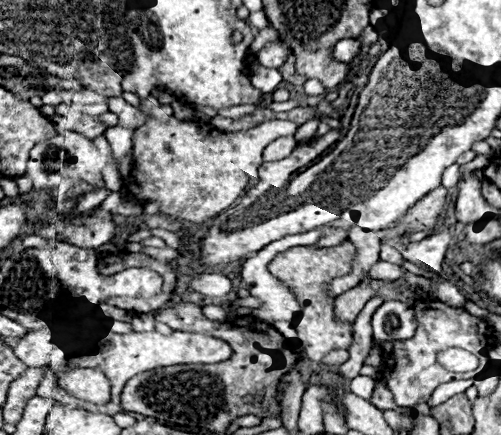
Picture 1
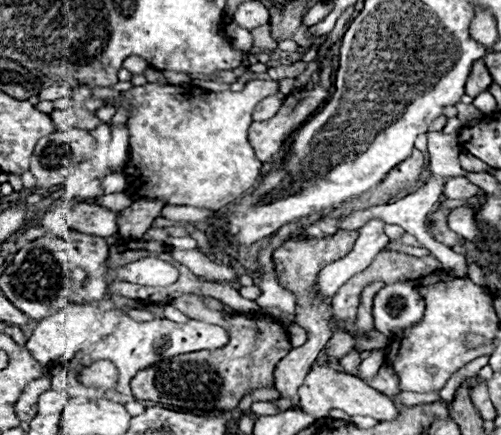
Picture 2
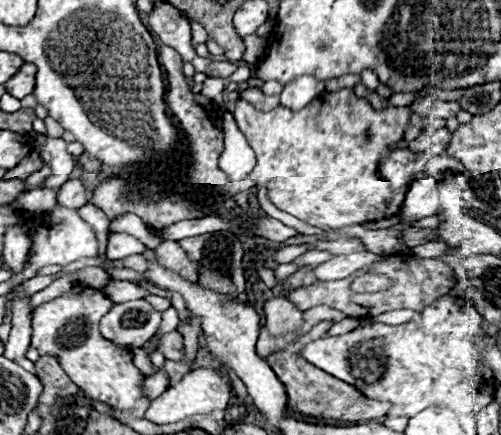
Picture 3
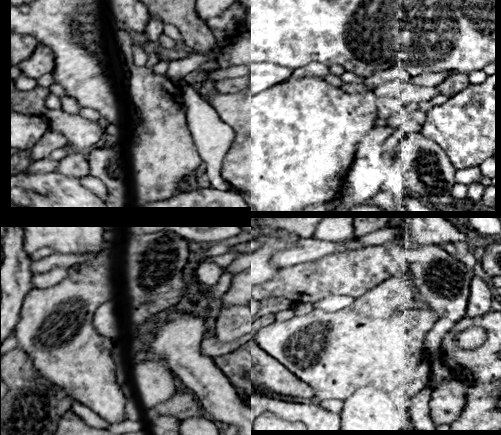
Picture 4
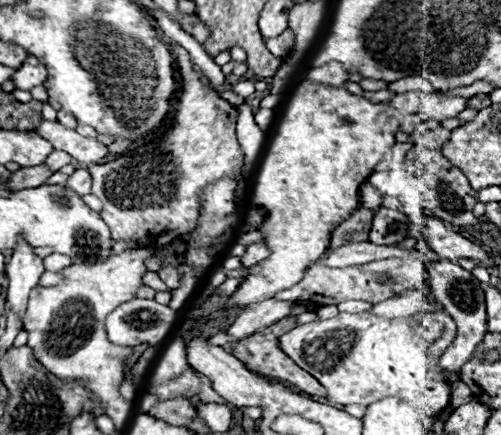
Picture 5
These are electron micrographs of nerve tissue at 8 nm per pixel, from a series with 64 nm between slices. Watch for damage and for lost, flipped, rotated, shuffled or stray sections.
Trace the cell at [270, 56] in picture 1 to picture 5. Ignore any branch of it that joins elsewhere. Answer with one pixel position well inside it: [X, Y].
[274, 19]

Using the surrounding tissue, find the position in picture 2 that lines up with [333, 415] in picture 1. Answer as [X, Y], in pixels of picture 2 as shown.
[337, 402]

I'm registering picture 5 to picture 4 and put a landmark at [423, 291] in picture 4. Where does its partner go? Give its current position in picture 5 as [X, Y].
[440, 303]

